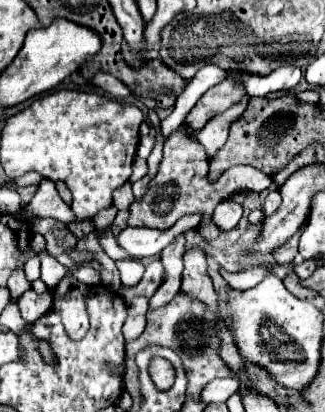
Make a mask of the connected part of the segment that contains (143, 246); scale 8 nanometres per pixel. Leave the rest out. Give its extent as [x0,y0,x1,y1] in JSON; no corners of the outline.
[119,214,201,256]

